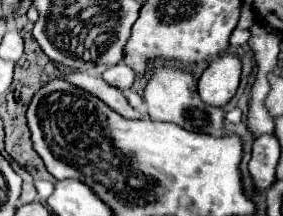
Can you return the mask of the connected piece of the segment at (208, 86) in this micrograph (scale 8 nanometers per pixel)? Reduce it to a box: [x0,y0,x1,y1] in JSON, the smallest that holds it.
[198,54,240,108]

